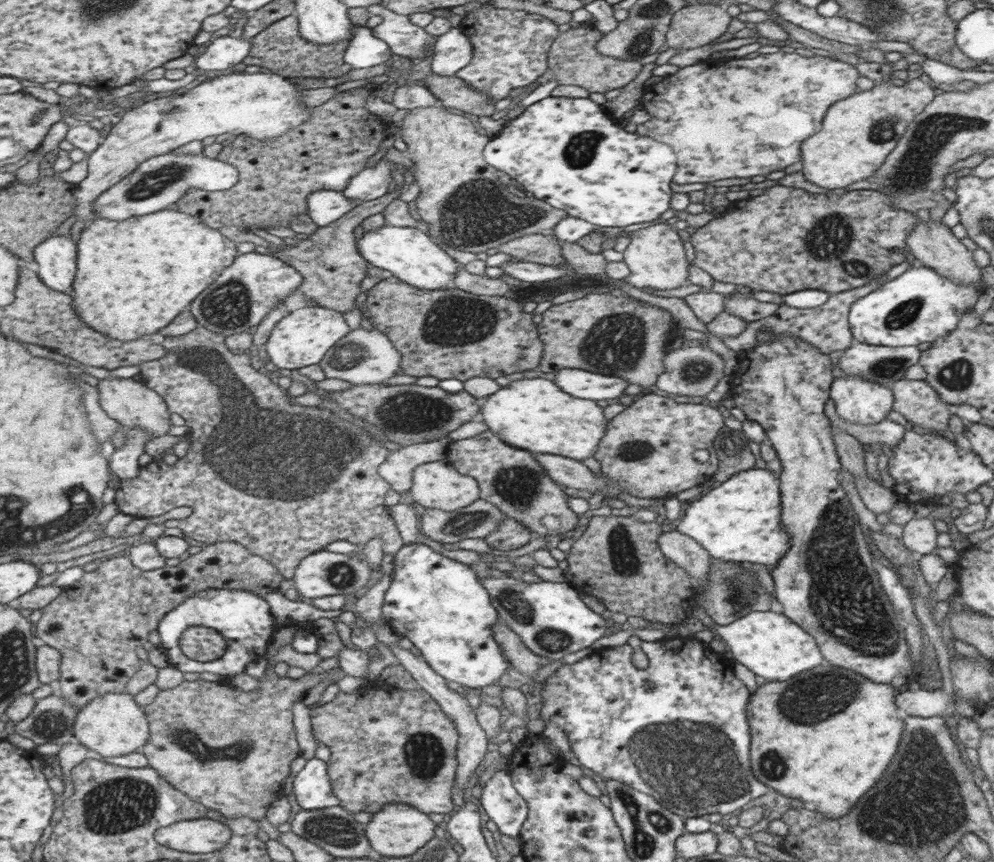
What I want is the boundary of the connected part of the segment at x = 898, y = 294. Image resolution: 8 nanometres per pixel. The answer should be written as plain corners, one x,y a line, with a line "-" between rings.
920,264
919,267
909,266
901,275
885,281
869,294
849,305
847,322
850,334
859,343
890,348
917,347
918,344
924,342
931,343
937,338
945,338
957,328
965,312
973,308
973,302
977,298
975,287
977,286
971,286
971,284
961,286
960,283
955,283
952,279
937,274
931,267

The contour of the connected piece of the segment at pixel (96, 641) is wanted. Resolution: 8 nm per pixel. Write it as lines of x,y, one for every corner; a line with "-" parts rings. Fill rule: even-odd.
227,541
208,545
193,556
186,556
176,566
167,566
155,570
141,570
128,557
115,556
100,564
97,570
85,572
85,576
65,588
61,593
63,604
59,597
49,606
41,608
43,614
34,624
35,636
45,645
55,648
61,654
61,676
59,684
61,698
73,702
76,706
85,706
89,699
99,697
109,692
123,693
133,675
141,669
141,646
149,642
149,634
159,630
164,617
171,613
187,597
212,588
241,589
264,593
264,590
278,592
285,583
280,569
262,555
253,554
245,545
237,541

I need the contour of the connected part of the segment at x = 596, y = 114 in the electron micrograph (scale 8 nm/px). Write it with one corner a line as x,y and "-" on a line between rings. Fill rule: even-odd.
547,96
541,100
526,106
523,112
513,119
506,120
501,130
487,142
484,148
483,160
492,166
495,170
502,170
508,174
512,181
517,183
524,191
529,191
535,199
543,200
553,208
564,210
566,215
578,218
596,227
623,227
632,229
634,227
650,224
651,220
659,219
659,216
669,208
669,196
671,196
671,176
675,176
675,156
671,148
665,143
657,142
655,139
648,138
644,135
631,134
619,128
617,124
611,122
611,118
601,110
599,104
591,102
587,98
565,98
559,96

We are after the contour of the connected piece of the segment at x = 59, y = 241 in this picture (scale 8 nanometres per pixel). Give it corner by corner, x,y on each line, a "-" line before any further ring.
70,234
53,235
35,249
41,280
53,290
73,295
80,250

